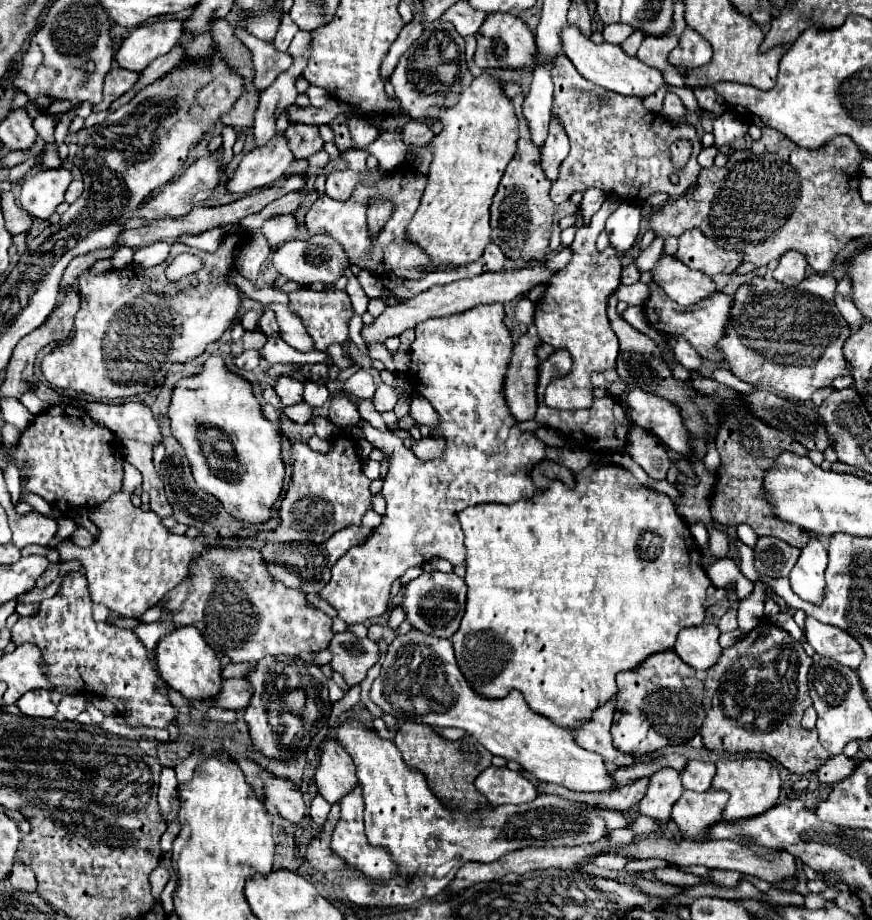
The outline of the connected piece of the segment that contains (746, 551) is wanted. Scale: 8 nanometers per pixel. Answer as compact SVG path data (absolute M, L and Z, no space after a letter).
M737 539L733 547L737 551L740 558L740 571L742 574L752 582L761 581L760 574L754 567L753 550Z

